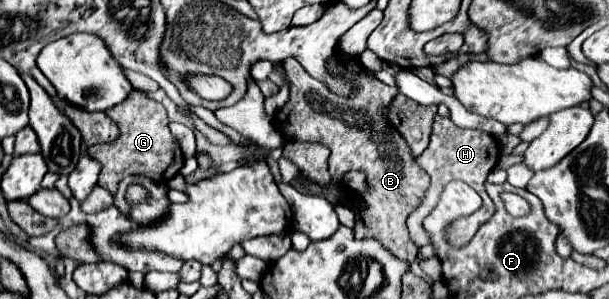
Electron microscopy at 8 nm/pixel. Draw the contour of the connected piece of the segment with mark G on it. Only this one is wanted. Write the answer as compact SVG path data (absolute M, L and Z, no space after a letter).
M134 89L126 101L120 105L104 111L112 121L118 125L118 139L112 143L100 143L90 147L90 155L96 157L96 161L102 163L102 173L98 179L98 185L108 189L112 195L118 189L118 183L124 175L144 175L152 181L170 181L182 167L182 153L168 129L168 115L166 109L150 99L144 91Z

